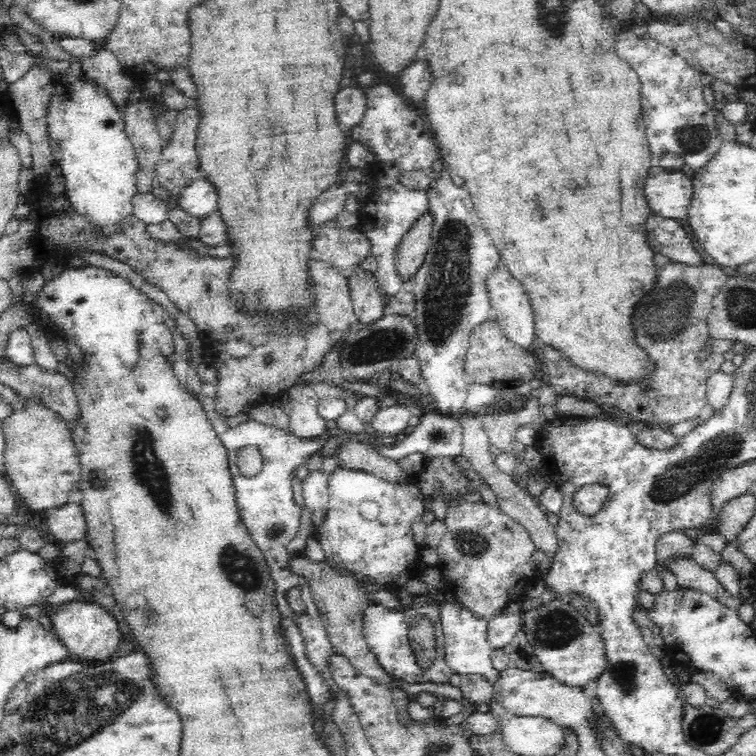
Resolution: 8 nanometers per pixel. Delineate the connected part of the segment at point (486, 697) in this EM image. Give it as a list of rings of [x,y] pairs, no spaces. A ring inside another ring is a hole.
[[[461,675],[461,683],[458,686],[468,700],[468,706],[448,718],[448,723],[461,723],[468,718],[478,704],[490,703],[493,700],[493,684],[484,675]]]

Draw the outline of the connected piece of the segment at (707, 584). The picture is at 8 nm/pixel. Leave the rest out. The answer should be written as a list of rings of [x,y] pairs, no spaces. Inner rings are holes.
[[[678,558],[665,567],[672,570],[676,575],[678,585],[684,585],[686,588],[704,589],[710,593],[714,599],[718,599],[722,604],[728,607],[734,607],[738,610],[743,603],[740,596],[732,596],[714,575],[714,571],[706,569],[699,562],[691,558]]]

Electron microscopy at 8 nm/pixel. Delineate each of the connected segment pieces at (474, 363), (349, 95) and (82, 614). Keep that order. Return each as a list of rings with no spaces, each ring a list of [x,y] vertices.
[[[489,318],[472,331],[464,362],[464,373],[472,376],[474,383],[510,383],[516,382],[516,380],[528,383],[539,376],[538,371],[536,358],[530,354],[526,347],[522,347],[508,338],[498,320]]]
[[[342,88],[336,96],[339,127],[348,135],[366,114],[367,98],[362,88]]]
[[[82,599],[62,602],[52,610],[50,620],[54,634],[67,648],[68,655],[75,660],[106,661],[114,655],[116,648],[122,642],[122,633],[117,620],[103,606],[96,603]]]

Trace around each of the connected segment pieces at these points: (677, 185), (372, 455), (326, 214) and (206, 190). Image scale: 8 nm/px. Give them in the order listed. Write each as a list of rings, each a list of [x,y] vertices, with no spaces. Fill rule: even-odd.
[[[656,170],[646,180],[646,199],[656,216],[682,219],[693,197],[694,183],[680,170]]]
[[[357,438],[340,441],[340,448],[334,456],[340,458],[343,468],[358,469],[382,478],[394,485],[413,485],[414,476],[402,470],[398,461],[386,458]]]
[[[333,184],[318,196],[316,202],[312,204],[310,221],[312,225],[318,227],[328,220],[334,220],[346,209],[348,192],[344,184]]]
[[[208,179],[192,180],[177,194],[176,206],[196,218],[204,219],[218,211],[215,190]]]

